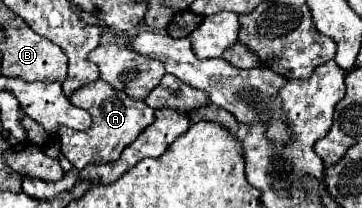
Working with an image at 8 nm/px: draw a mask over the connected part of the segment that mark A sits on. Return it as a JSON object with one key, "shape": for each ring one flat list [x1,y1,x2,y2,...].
{"shape":[[96,80,92,84,86,84,84,88,76,90,70,96,70,102,78,108,84,108,92,116,92,126,86,132,76,132,72,128,60,128,60,144,62,154,72,162,74,168,82,170,86,164,108,164,114,162,122,150,138,138,138,134,154,122,154,110,140,100,132,100,124,92,114,90,108,82]]}

